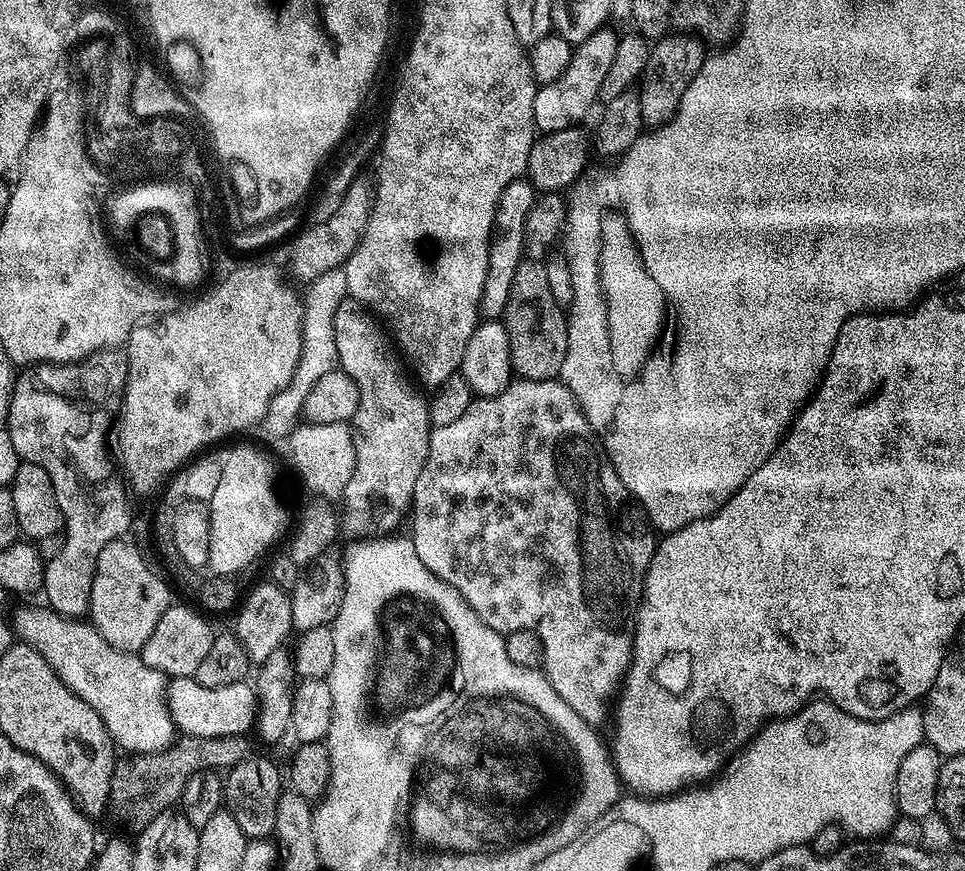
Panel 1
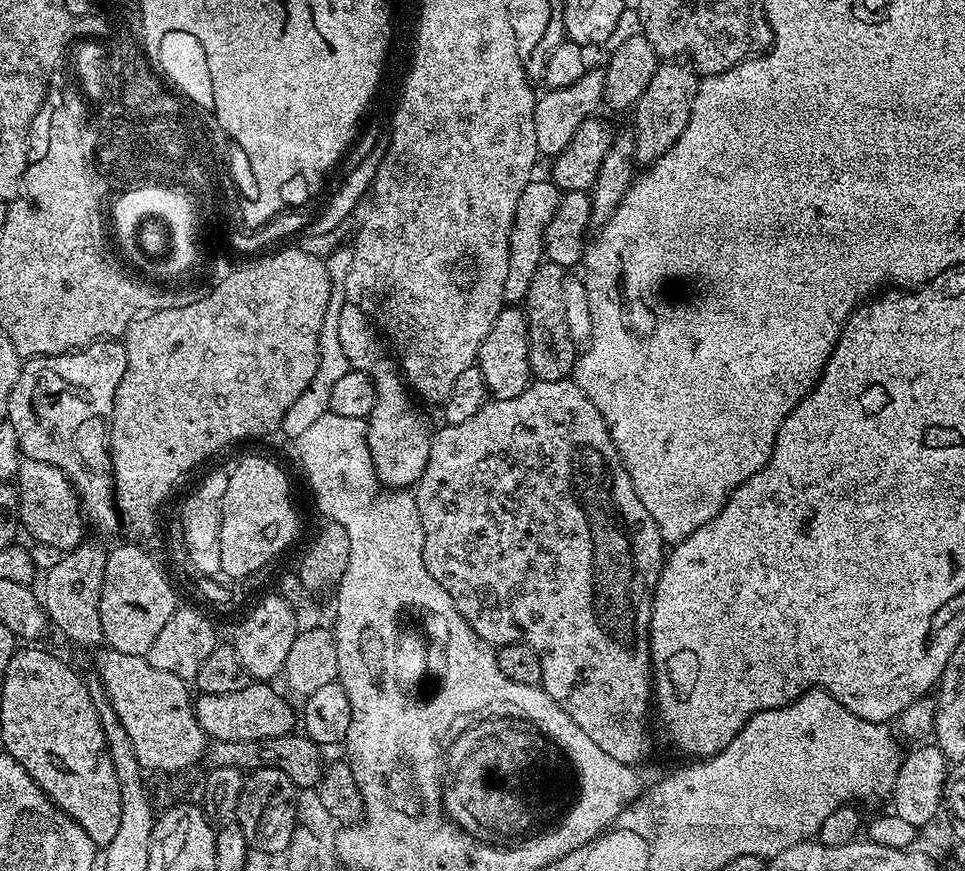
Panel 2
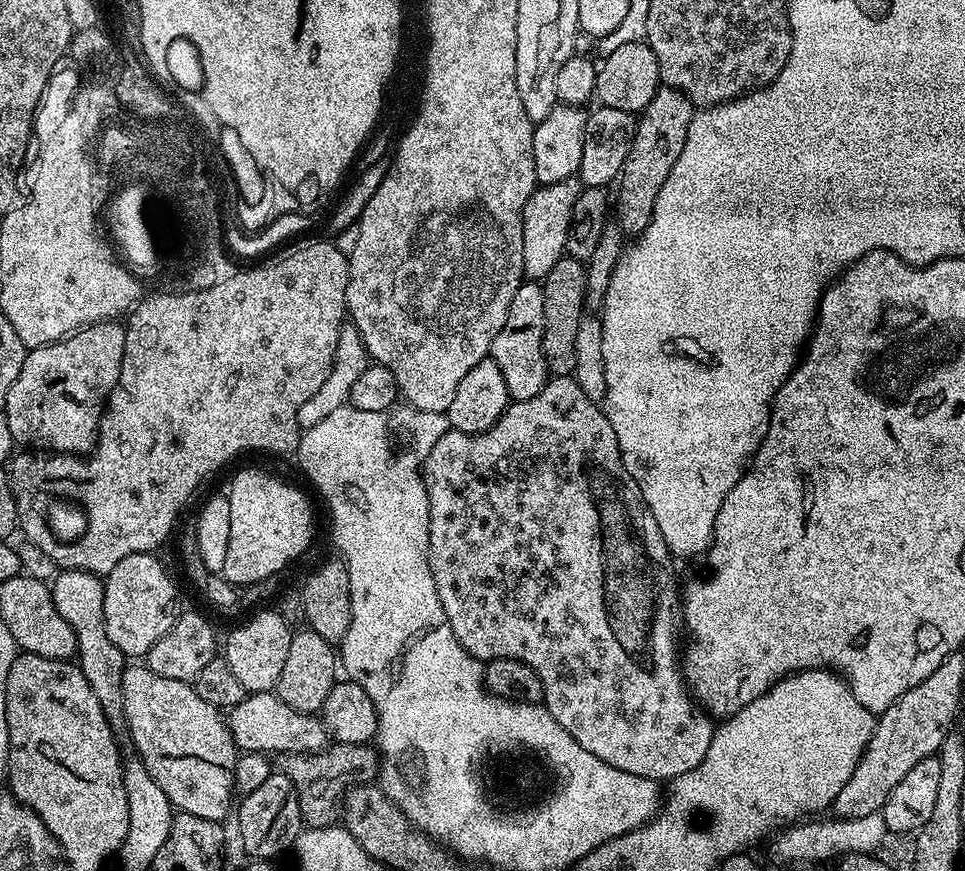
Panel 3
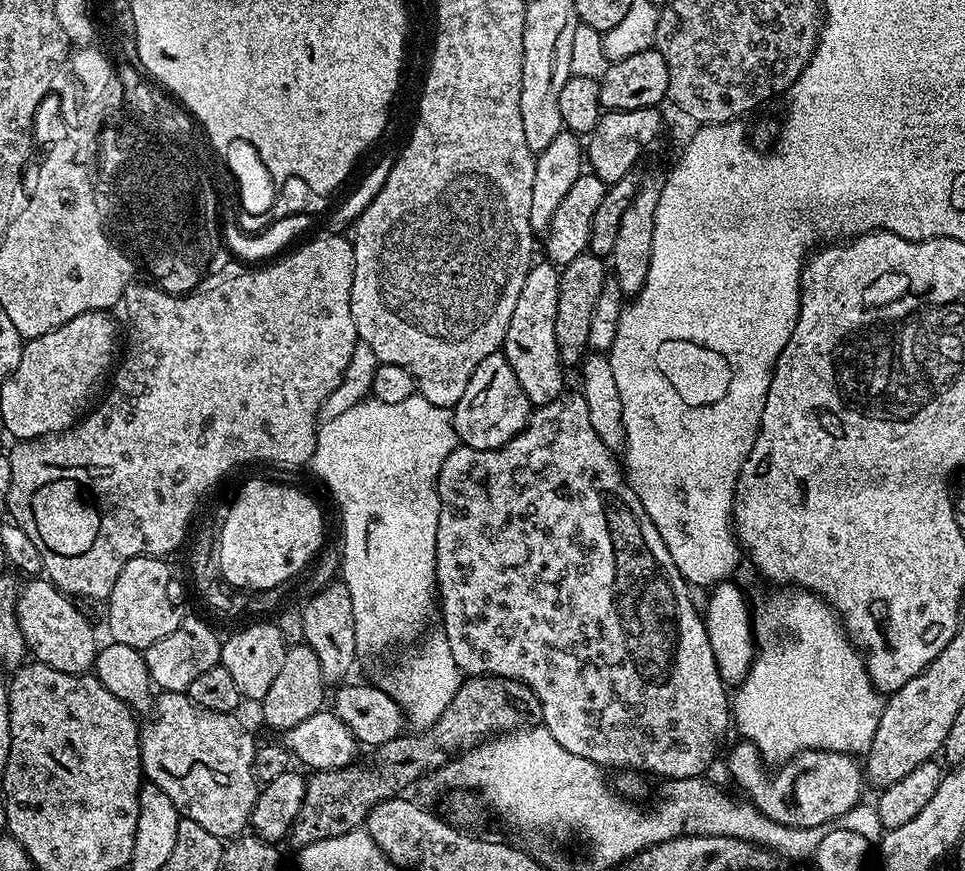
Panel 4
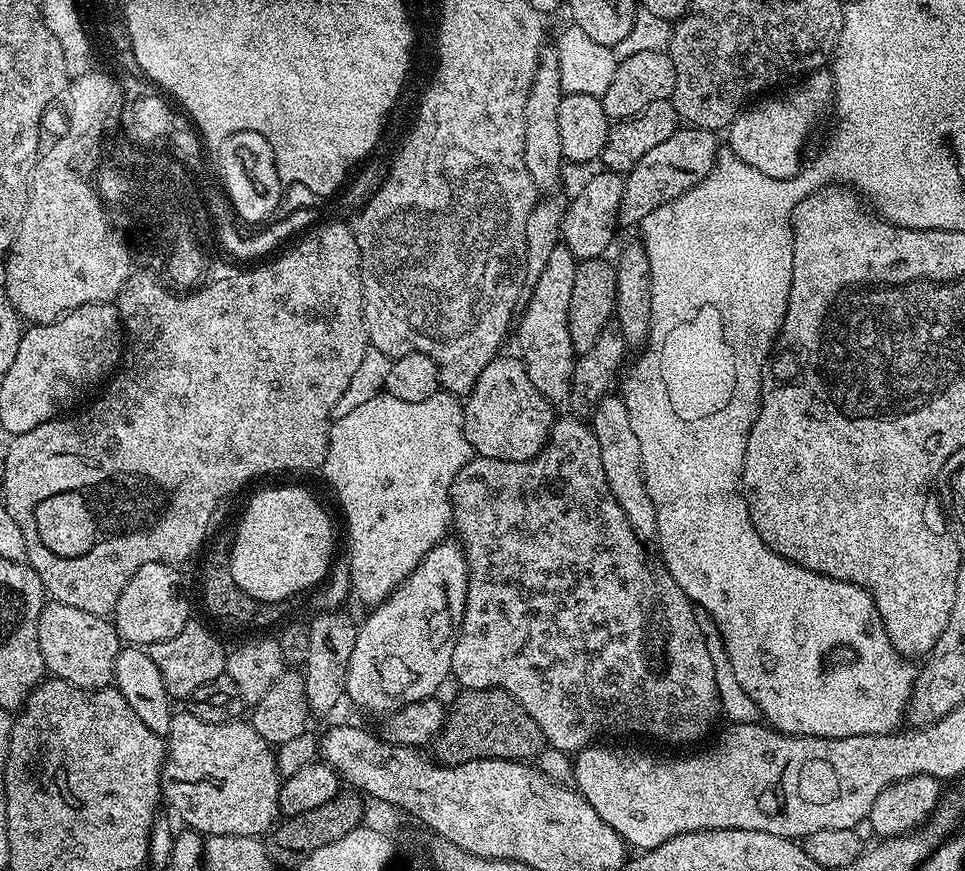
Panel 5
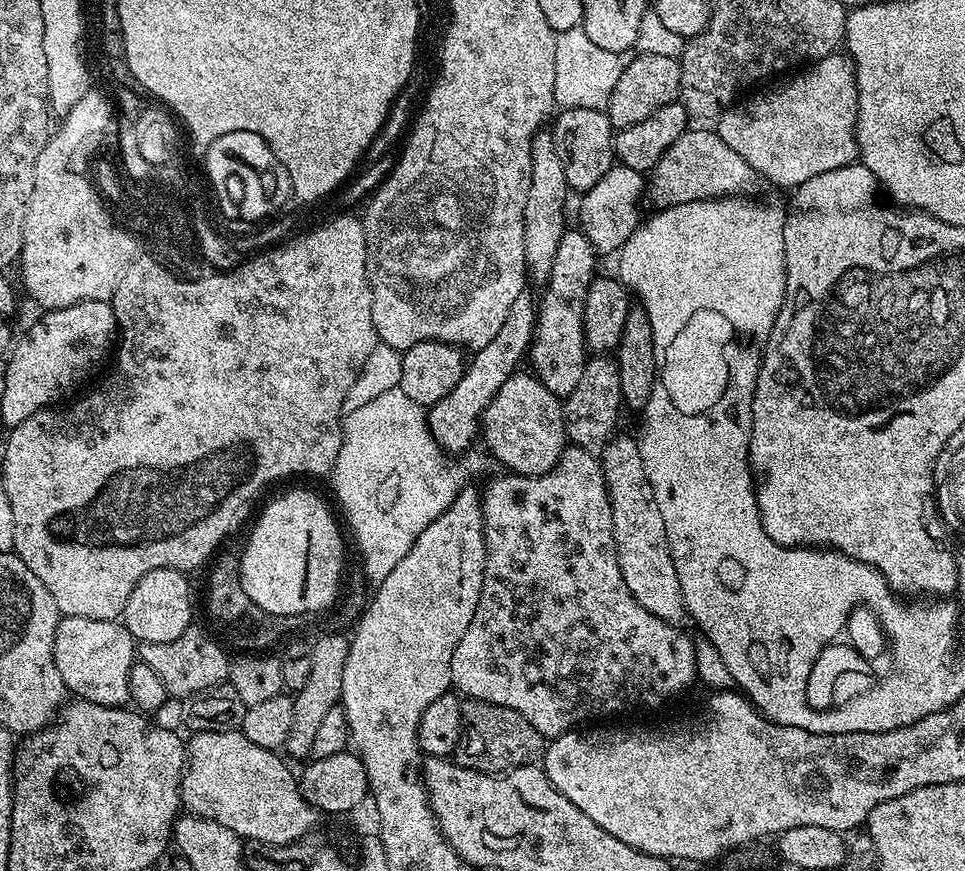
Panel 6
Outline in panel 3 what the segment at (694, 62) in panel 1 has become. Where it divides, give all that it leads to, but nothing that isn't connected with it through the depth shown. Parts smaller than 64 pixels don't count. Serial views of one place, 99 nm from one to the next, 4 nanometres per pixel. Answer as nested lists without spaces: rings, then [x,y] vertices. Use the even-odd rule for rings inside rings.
[[[661,86],[644,111],[639,113],[632,148],[626,154],[624,169],[618,177],[620,189],[614,192],[614,220],[625,237],[635,238],[646,230],[654,202],[658,202],[658,190],[662,190],[666,178],[670,178],[670,170],[674,170],[674,162],[678,162],[682,146],[686,146],[686,134],[693,115],[692,101],[667,86]]]

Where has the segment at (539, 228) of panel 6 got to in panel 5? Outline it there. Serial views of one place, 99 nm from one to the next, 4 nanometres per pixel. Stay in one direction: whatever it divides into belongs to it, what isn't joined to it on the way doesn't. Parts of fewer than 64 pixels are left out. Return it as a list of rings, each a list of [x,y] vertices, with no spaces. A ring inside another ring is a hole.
[[[545,47],[540,54],[540,67],[534,74],[530,94],[526,98],[526,170],[530,173],[530,178],[534,178],[534,186],[538,190],[555,189],[552,187],[560,180],[560,167],[565,167],[566,164],[558,134],[558,102],[562,102],[564,93],[559,80],[558,54],[555,47]]]

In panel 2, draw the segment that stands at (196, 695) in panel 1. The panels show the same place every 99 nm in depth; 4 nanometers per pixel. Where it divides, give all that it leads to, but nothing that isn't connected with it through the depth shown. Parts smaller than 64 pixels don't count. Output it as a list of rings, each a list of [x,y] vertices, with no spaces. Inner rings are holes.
[[[250,682],[242,690],[234,690],[234,694],[197,695],[194,707],[205,736],[226,742],[250,742],[289,735],[293,731],[292,723],[295,720],[297,723],[297,713],[295,716],[291,706],[272,687],[268,682]]]

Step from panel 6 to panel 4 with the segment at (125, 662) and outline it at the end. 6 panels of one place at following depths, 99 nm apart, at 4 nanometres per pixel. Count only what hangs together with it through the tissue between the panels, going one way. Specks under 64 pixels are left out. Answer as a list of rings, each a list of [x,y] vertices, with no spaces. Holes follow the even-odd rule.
[[[32,578],[27,583],[20,588],[20,597],[16,600],[16,617],[29,653],[39,663],[54,666],[54,670],[75,676],[87,673],[95,665],[98,651],[91,622],[51,580]]]

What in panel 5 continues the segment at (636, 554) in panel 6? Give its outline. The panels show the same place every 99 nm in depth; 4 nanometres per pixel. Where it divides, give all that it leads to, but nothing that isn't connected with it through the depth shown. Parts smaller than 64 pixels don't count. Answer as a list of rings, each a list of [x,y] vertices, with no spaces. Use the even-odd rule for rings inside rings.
[[[616,394],[606,395],[593,408],[591,416],[590,427],[595,438],[598,439],[603,473],[606,475],[611,493],[622,506],[627,520],[637,535],[642,538],[653,537],[656,533],[657,514],[650,496],[645,492],[639,441],[634,435],[634,430],[631,429],[630,416],[626,411],[624,400]]]

